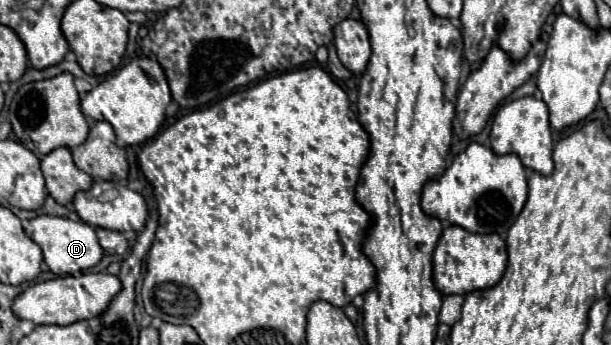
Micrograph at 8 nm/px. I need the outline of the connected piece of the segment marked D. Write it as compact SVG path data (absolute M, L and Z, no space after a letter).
M44 214L44 216L36 216L28 222L26 234L42 248L44 262L50 268L50 272L54 272L56 276L76 274L80 270L88 270L88 268L96 266L104 256L104 250L98 244L94 226L90 226L86 222L74 222L74 220L68 220L68 218Z

